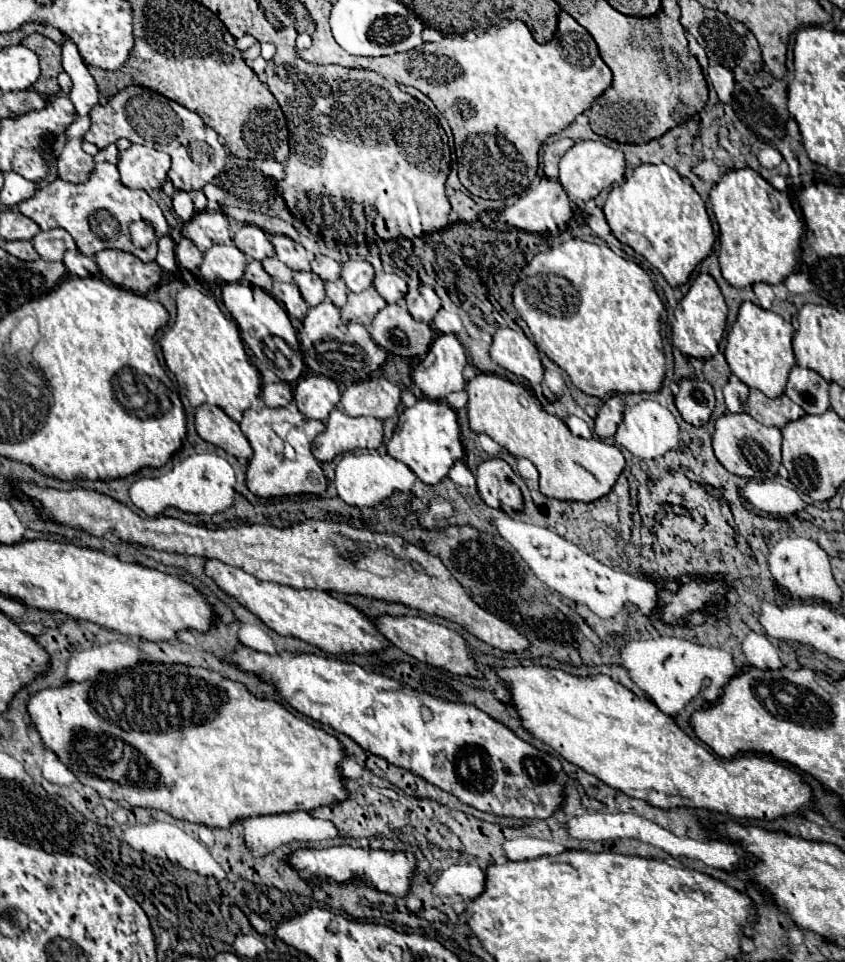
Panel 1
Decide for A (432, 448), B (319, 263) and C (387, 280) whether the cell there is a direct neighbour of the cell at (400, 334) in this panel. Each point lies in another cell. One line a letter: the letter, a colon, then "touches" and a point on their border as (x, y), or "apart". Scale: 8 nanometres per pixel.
A: apart
B: apart
C: touches (395, 303)

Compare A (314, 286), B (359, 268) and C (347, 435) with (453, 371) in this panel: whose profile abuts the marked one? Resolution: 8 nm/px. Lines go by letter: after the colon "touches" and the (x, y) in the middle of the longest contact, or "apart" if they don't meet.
A: apart
B: apart
C: apart

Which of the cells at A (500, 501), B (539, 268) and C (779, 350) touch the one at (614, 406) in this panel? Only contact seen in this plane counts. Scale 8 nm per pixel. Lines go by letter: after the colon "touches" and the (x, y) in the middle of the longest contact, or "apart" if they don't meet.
A: apart
B: touches (613, 393)
C: apart

